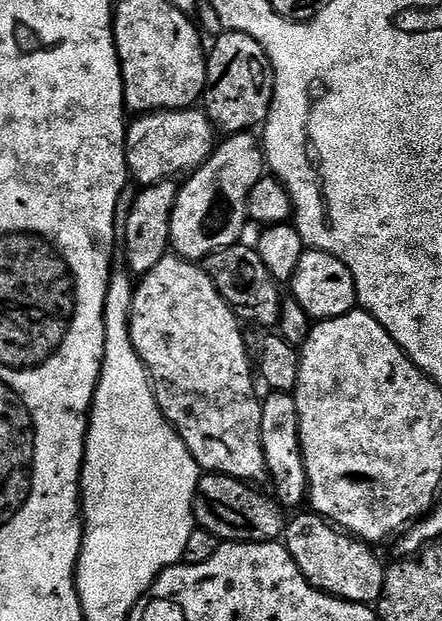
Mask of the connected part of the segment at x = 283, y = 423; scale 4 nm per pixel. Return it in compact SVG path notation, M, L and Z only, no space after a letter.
M271 392L262 401L261 442L265 450L265 462L269 484L275 487L273 496L284 509L295 508L308 499L307 471L303 465L303 451L299 445L299 415L297 402L290 392Z

